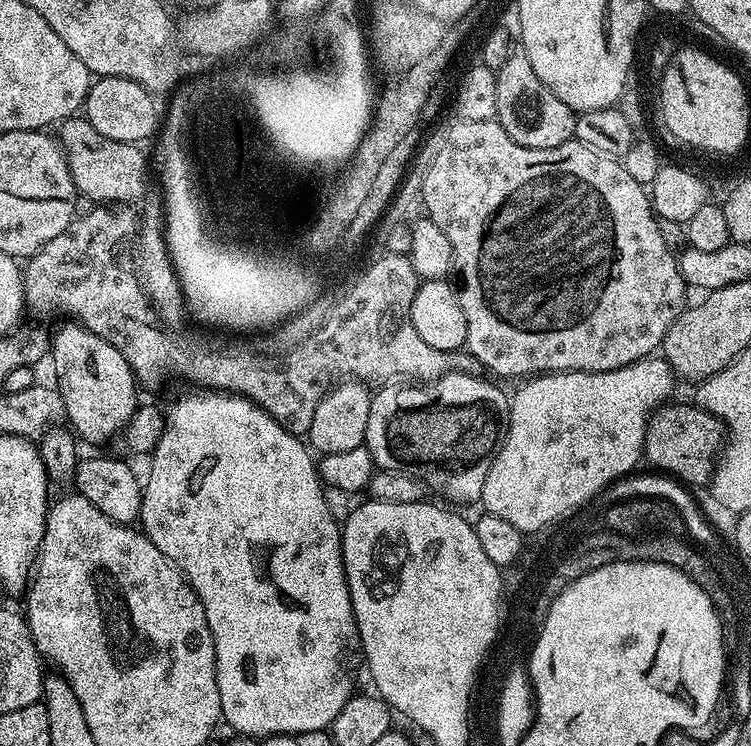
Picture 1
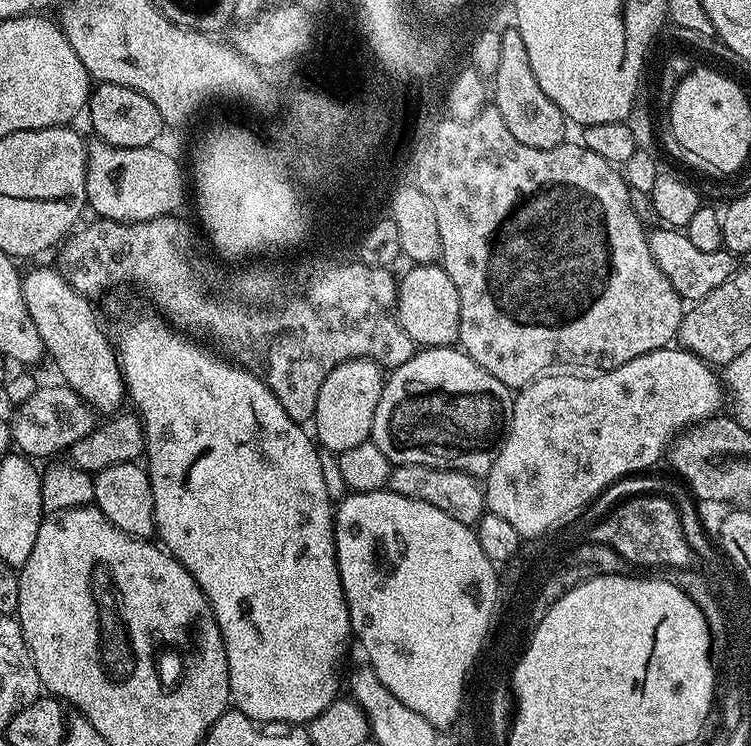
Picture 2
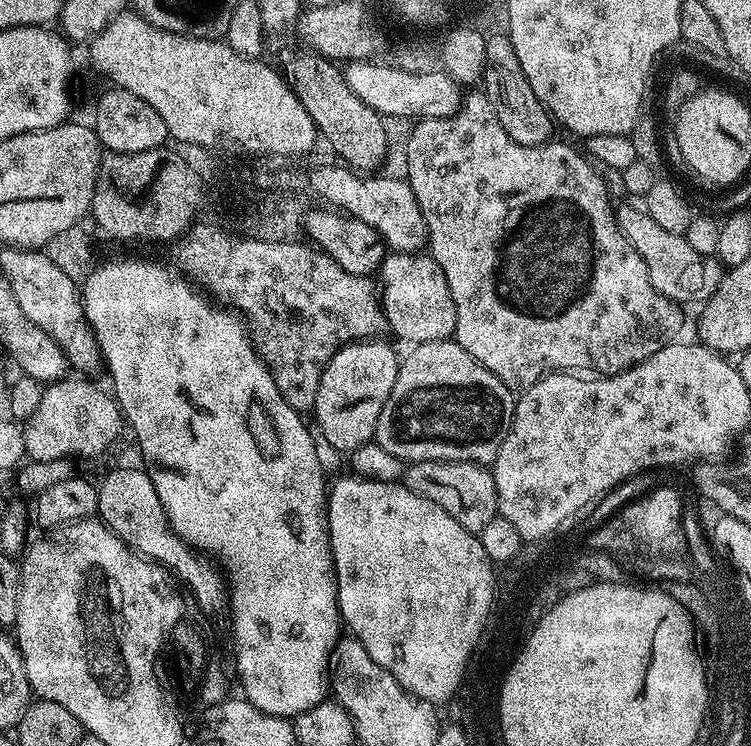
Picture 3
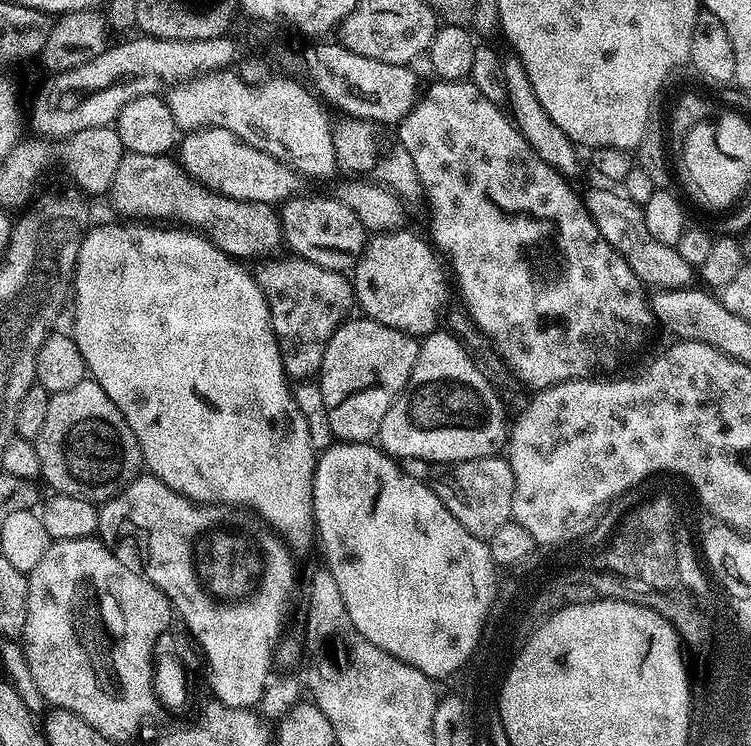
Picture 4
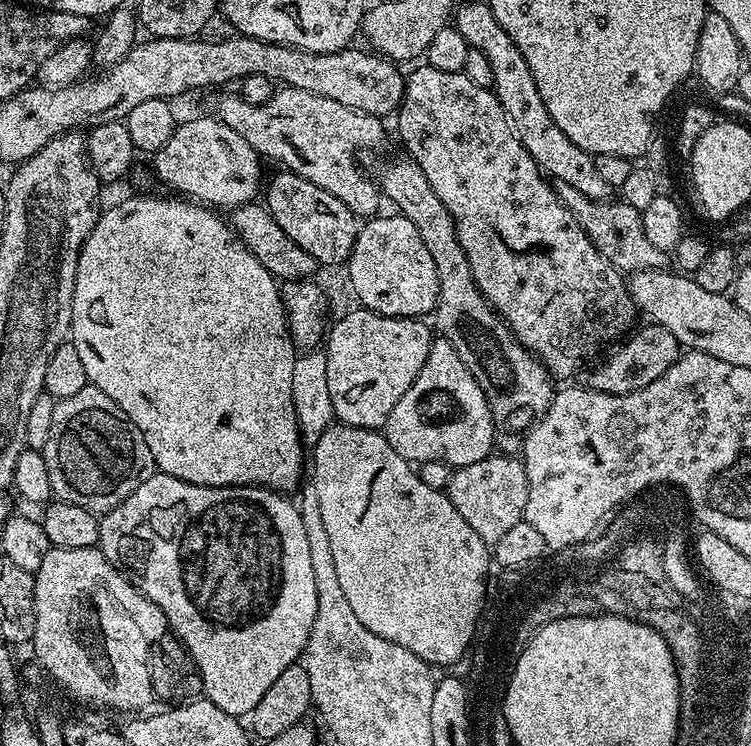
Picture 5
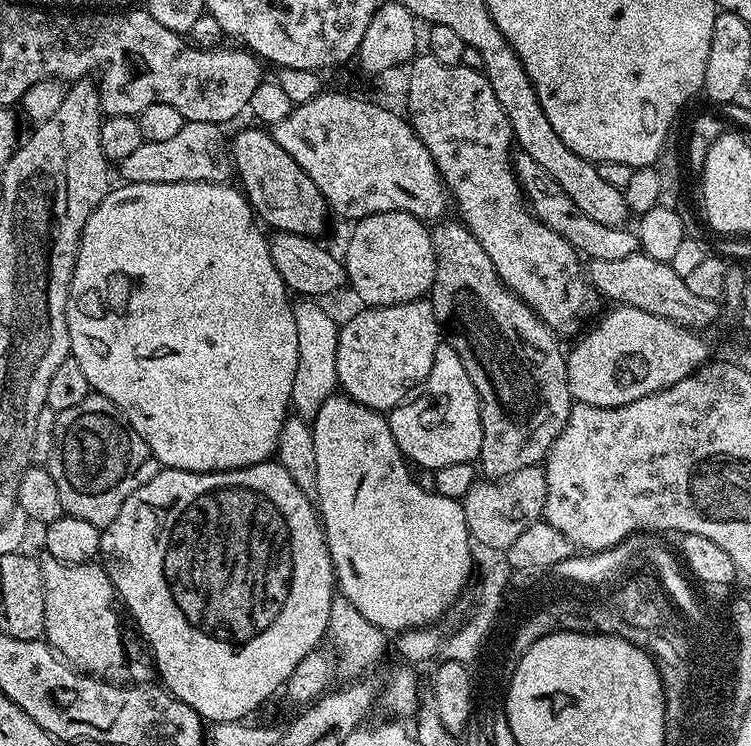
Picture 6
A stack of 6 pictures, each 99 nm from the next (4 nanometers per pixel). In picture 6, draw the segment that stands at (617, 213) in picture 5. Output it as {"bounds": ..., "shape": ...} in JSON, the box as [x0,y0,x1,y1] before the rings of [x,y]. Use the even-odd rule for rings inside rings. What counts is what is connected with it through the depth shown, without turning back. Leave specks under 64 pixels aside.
{"bounds":[514,151,640,262],"shape":[[[517,151],[514,156],[514,167],[532,215],[546,226],[550,226],[554,234],[562,234],[562,238],[566,238],[581,257],[589,261],[614,262],[614,258],[630,258],[630,254],[640,251],[640,240],[631,227],[602,226],[602,222],[586,218],[586,214],[582,214],[578,206],[570,202],[570,194],[566,194],[566,190],[562,190],[562,186],[558,186],[558,182],[554,182],[554,178],[550,178],[550,174],[546,174],[546,170],[542,170],[542,166],[538,166],[534,158],[530,158],[530,154]]]}

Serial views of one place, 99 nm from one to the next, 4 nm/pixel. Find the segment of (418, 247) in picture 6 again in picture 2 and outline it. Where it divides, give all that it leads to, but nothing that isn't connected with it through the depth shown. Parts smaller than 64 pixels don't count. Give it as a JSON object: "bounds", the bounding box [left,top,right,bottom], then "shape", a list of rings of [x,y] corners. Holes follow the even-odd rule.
{"bounds":[396,263,460,348],"shape":[[[439,263],[417,264],[399,277],[396,290],[396,318],[402,330],[410,334],[413,345],[443,348],[457,343],[460,335],[460,303],[458,290],[450,282],[450,274]]]}

